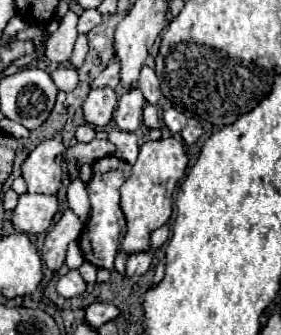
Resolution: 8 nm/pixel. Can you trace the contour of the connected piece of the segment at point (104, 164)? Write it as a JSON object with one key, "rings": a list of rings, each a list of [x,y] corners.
{"rings":[[[103,156],[93,164],[93,176],[87,182],[87,194],[91,200],[91,214],[79,236],[79,246],[85,260],[97,268],[113,270],[113,262],[119,248],[119,234],[125,232],[125,216],[119,208],[119,188],[131,176],[131,164],[117,156]]]}

